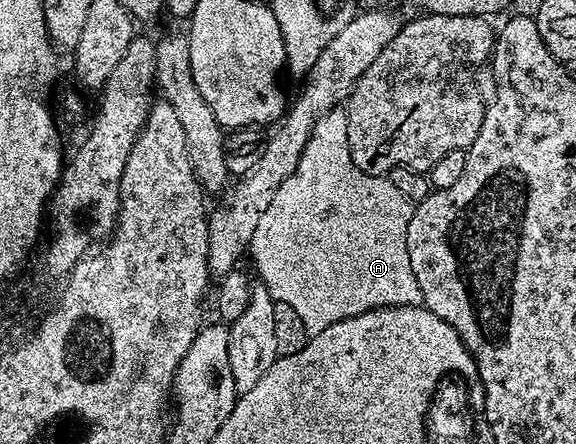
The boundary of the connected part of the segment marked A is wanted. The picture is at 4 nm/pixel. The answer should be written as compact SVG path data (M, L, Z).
M343 106L334 107L331 111L321 115L320 120L314 125L310 141L306 141L306 149L302 149L302 157L298 161L296 171L278 185L278 193L274 193L274 201L270 201L270 209L258 217L258 229L254 229L250 259L256 266L259 282L266 285L273 299L277 303L290 305L302 325L306 325L306 333L309 337L322 333L322 329L330 329L338 321L346 317L358 317L362 313L372 311L376 307L414 307L423 304L422 289L418 289L418 280L414 277L414 269L410 269L410 253L406 253L406 229L410 225L412 216L412 202L383 175L367 175L350 157L350 137L348 136L348 112Z

